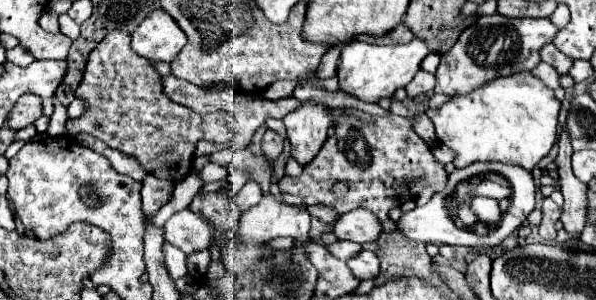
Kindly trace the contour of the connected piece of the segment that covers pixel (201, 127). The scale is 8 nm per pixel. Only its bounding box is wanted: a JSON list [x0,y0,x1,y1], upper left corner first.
[67,30,235,182]

